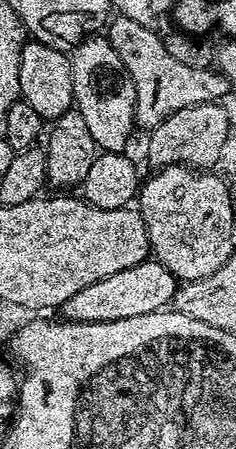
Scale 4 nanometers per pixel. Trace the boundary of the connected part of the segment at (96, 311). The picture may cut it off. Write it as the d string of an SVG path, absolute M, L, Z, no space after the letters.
M146 260L135 264L135 268L123 268L123 272L115 272L115 276L87 284L83 292L75 292L71 300L62 304L59 314L67 322L110 322L127 320L131 316L156 314L172 303L178 285L178 278L162 262Z

